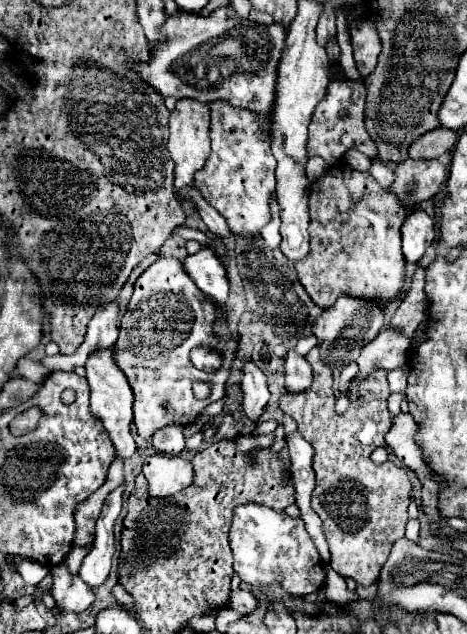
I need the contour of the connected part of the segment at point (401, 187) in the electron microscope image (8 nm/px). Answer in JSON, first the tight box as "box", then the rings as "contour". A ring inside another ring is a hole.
{"box":[393,159,449,209],"contour":[[[407,159],[399,163],[399,167],[395,169],[395,177],[397,181],[393,193],[401,197],[403,205],[409,209],[433,197],[439,191],[439,187],[447,181],[449,169],[437,159],[431,161]]]}

